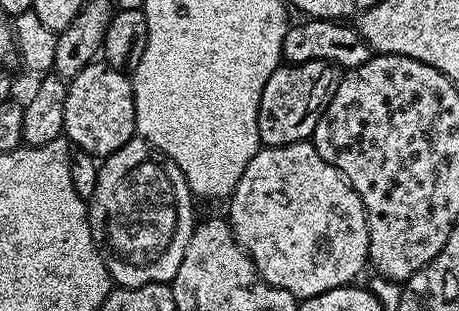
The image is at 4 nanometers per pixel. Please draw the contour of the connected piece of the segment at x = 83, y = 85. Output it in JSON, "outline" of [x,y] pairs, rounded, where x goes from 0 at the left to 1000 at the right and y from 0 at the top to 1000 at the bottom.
{"outline":[[[205,199],[157,244],[148,273],[139,434],[161,479],[227,508],[292,447],[294,315],[288,254],[275,235],[227,199]]]}

